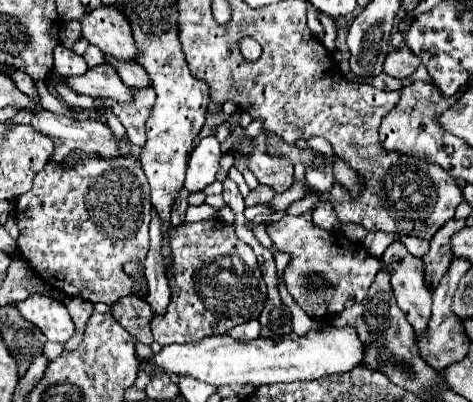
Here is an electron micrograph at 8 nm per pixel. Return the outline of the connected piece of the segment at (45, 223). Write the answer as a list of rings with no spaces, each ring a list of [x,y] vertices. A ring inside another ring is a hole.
[[[132,153],[114,159],[84,157],[72,167],[48,163],[34,177],[32,189],[16,199],[16,223],[20,229],[18,249],[34,273],[54,289],[60,289],[70,297],[82,297],[90,303],[114,305],[122,297],[136,293],[136,281],[132,275],[124,273],[124,263],[136,261],[144,267],[148,253],[150,211],[150,187],[138,159]]]

